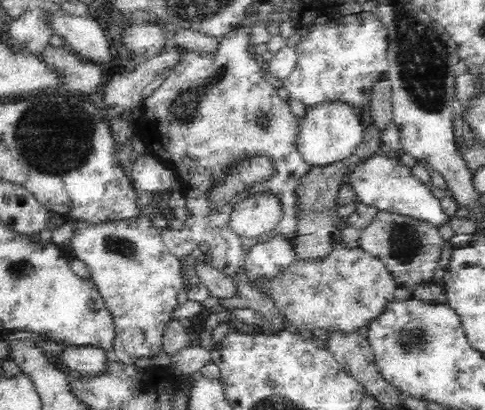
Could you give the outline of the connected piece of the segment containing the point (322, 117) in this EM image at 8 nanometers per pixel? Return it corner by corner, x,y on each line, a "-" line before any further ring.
339,100
309,106
300,124
298,149
311,166
329,166
351,158
364,135
360,110

